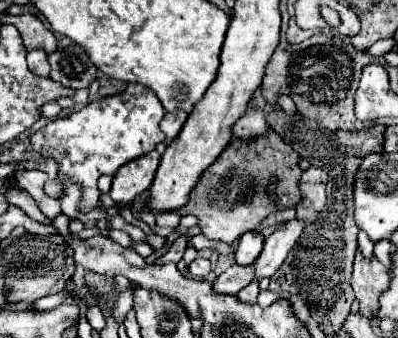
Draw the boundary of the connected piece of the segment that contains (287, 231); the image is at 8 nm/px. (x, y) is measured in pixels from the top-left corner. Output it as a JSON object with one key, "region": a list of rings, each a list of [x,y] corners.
{"region":[[[292,219],[288,223],[278,225],[274,229],[274,233],[270,233],[266,237],[264,249],[262,249],[260,257],[254,261],[256,279],[270,277],[272,273],[276,273],[276,269],[284,263],[288,251],[294,247],[298,237],[302,235],[302,231],[304,231],[304,221]]]}

